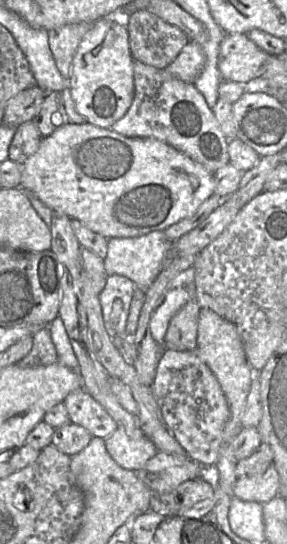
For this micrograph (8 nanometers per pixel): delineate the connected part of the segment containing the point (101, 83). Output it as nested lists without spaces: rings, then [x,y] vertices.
[[[103,17],[92,24],[74,54],[68,80],[76,110],[86,122],[110,128],[130,107],[134,98],[133,57],[123,18]]]

